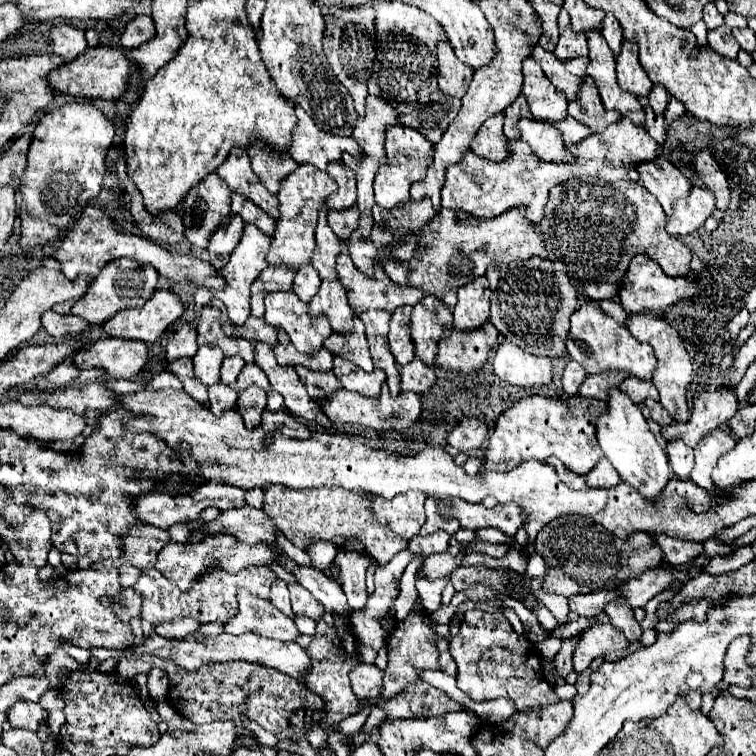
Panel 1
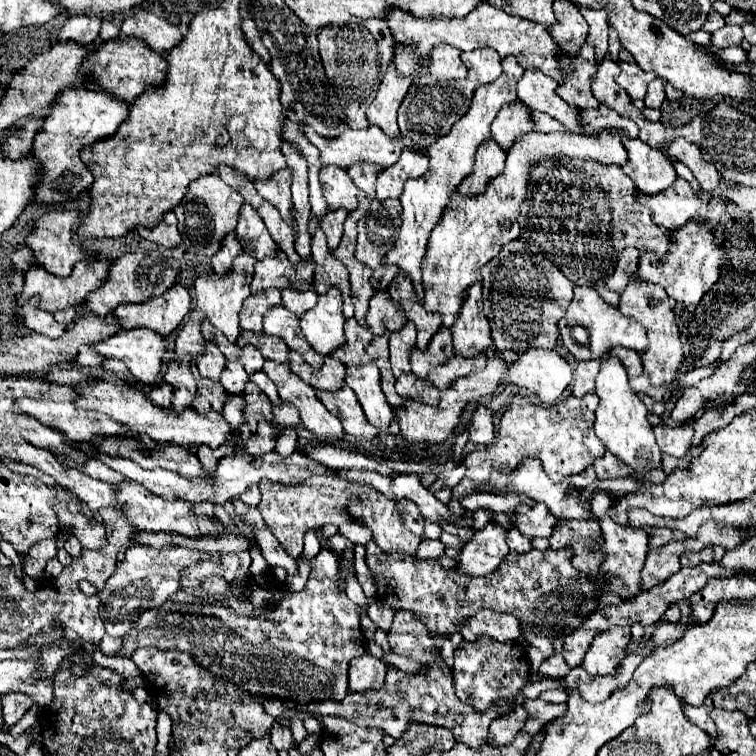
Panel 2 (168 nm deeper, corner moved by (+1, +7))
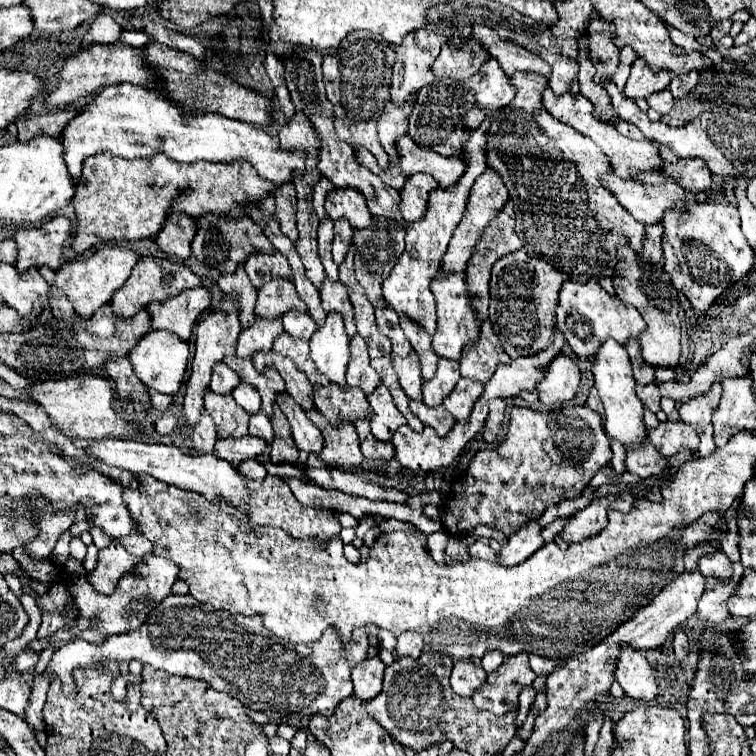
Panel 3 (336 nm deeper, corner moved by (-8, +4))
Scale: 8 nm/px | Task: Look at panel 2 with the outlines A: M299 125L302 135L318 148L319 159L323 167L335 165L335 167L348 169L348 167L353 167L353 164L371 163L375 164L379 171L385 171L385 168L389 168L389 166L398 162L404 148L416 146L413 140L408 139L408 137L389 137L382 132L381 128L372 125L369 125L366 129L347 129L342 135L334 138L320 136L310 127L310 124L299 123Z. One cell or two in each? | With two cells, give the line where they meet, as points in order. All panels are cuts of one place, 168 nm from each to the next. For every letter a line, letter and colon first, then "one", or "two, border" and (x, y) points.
A: one

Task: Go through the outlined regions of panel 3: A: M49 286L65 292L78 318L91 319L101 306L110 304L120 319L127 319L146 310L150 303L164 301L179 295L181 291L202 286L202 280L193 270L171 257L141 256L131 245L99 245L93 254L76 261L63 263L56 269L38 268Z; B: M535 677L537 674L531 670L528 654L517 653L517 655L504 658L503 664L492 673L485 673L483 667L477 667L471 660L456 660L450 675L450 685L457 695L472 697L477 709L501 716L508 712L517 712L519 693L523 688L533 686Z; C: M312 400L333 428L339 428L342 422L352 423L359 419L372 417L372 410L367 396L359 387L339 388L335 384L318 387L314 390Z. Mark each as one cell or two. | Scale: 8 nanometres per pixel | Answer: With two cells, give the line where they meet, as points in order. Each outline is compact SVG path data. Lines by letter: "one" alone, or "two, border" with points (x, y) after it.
A: two, border (142, 256), (132, 267), (130, 275), (112, 295), (110, 303)
B: two, border (488, 673), (484, 683), (472, 693), (472, 696)
C: one

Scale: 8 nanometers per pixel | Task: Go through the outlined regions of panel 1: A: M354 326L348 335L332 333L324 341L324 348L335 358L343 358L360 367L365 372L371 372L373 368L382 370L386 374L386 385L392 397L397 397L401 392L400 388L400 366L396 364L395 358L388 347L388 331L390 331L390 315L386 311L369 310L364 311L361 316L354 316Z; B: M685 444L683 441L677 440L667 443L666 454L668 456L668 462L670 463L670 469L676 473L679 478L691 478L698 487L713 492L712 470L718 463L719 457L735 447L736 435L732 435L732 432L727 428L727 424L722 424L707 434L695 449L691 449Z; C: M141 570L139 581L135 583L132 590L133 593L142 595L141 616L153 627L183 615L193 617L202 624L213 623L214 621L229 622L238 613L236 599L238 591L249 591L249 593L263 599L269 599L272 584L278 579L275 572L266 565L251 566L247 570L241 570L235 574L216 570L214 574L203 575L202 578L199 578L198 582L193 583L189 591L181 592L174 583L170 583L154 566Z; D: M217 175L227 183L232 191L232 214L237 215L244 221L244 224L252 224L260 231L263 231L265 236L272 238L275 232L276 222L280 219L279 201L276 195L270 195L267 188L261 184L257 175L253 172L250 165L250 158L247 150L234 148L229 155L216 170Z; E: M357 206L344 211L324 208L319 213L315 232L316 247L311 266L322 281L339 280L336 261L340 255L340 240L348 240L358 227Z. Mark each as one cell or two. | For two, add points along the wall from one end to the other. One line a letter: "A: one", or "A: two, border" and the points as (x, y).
A: two, border (359, 316), (358, 318), (363, 324), (369, 354), (374, 367)
B: two, border (694, 449), (693, 468), (690, 471), (690, 477)
C: one
D: two, border (233, 193), (241, 194), (276, 221)
E: two, border (328, 210), (326, 212), (326, 223), (339, 240)

